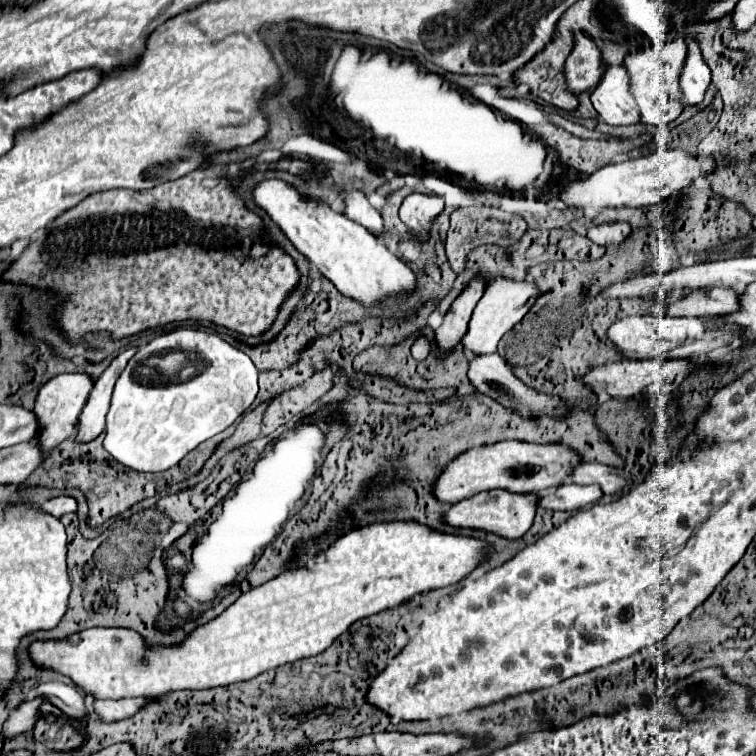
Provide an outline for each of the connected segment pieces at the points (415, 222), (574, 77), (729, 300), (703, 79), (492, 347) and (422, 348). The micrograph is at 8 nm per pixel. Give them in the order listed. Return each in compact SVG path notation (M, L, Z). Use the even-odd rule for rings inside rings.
M409 194L399 210L401 222L409 228L409 234L417 238L417 242L429 240L429 230L421 226L421 222L433 222L443 212L441 196L425 196L425 194Z
M583 34L575 36L575 48L569 54L565 62L565 76L569 82L569 88L573 92L593 92L597 84L601 82L601 76L605 72L603 64L603 54L601 50L593 44L593 40L587 40Z
M703 288L685 294L677 304L677 312L685 312L685 316L709 316L709 314L731 314L739 308L735 290L727 288Z
M689 40L689 54L681 72L681 88L685 94L685 106L697 106L703 102L711 84L711 70L705 64L695 40Z
M495 278L483 298L477 302L471 322L469 322L469 330L463 338L463 350L467 350L471 356L483 356L483 354L493 354L497 352L497 344L503 338L505 332L509 332L531 308L531 304L537 298L537 288L531 280L507 280L507 278Z
M419 336L419 338L415 340L415 344L411 346L411 354L415 356L415 360L425 360L429 352L431 352L431 344L429 344L423 336Z

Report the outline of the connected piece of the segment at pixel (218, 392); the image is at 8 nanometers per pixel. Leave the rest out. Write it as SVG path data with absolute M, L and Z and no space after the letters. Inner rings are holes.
M177 328L157 336L147 346L139 348L119 376L105 428L105 450L121 464L139 472L165 472L179 464L201 442L229 428L257 396L257 368L251 358L233 348L217 334Z

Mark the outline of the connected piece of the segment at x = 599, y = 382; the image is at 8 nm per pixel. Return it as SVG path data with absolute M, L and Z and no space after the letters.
M621 360L621 362L607 362L601 366L591 368L587 374L579 378L583 386L587 386L595 394L613 394L625 392L625 390L641 390L643 384L637 382L649 382L649 366L639 364L645 360Z

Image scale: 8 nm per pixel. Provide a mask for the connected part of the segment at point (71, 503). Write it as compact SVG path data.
M59 496L59 498L51 498L51 500L47 500L47 502L41 504L39 508L45 510L45 512L49 512L51 516L61 518L63 514L75 512L75 510L77 510L77 502L75 502L71 496Z

